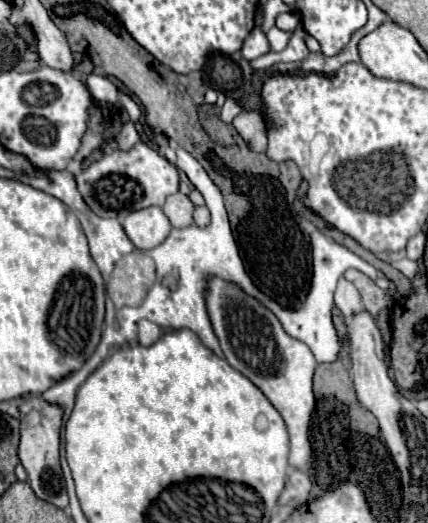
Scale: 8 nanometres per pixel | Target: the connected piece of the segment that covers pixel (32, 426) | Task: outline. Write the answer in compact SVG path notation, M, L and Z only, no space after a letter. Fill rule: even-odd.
M28 397L20 405L20 445L18 445L18 459L24 465L28 473L28 485L32 491L56 505L66 507L68 505L68 493L66 493L66 481L62 477L60 469L60 425L62 425L64 409L56 403L48 403L42 397ZM32 409L40 417L38 421L32 421Z

